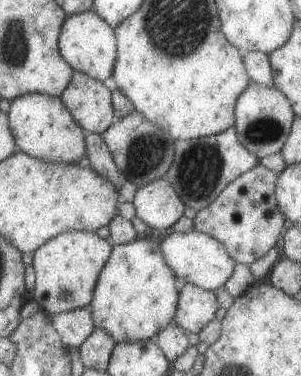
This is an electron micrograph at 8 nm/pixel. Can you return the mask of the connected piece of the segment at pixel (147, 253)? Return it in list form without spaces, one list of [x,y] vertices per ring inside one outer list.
[[[147,233],[131,243],[114,247],[100,277],[91,305],[93,318],[96,327],[113,335],[117,344],[154,339],[174,325],[183,282],[165,259],[161,243],[149,239]]]

